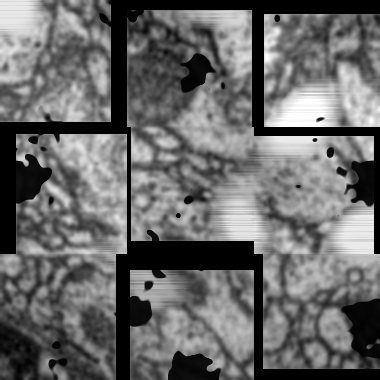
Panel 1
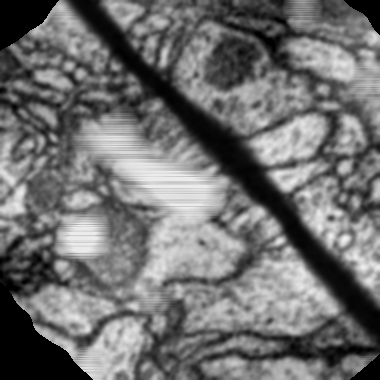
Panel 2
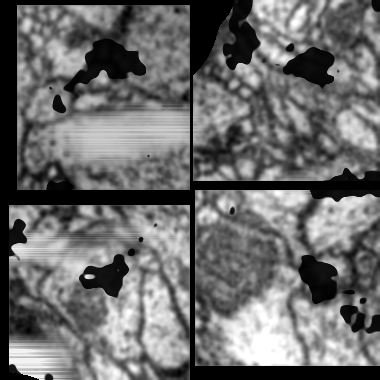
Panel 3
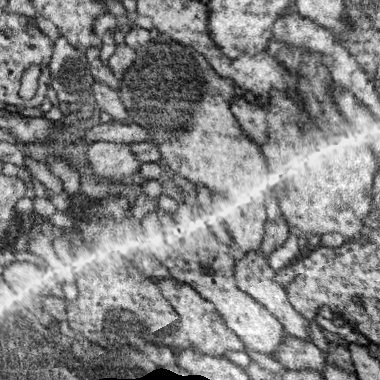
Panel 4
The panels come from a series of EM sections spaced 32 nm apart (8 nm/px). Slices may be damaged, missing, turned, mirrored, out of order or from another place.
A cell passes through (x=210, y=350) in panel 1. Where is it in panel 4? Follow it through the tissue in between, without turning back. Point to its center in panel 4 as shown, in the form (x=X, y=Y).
(x=119, y=309)

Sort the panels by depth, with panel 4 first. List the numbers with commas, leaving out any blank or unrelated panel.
4, 3, 2, 1

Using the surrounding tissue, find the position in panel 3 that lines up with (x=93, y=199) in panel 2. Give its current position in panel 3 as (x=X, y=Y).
(x=370, y=73)

